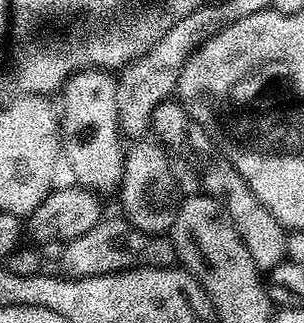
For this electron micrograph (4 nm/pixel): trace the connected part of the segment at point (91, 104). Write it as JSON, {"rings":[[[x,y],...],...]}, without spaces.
{"rings":[[[87,68],[73,74],[62,89],[62,156],[72,167],[72,176],[76,179],[73,181],[97,194],[115,193],[124,169],[126,144],[120,131],[116,81],[117,77],[111,71]]]}

